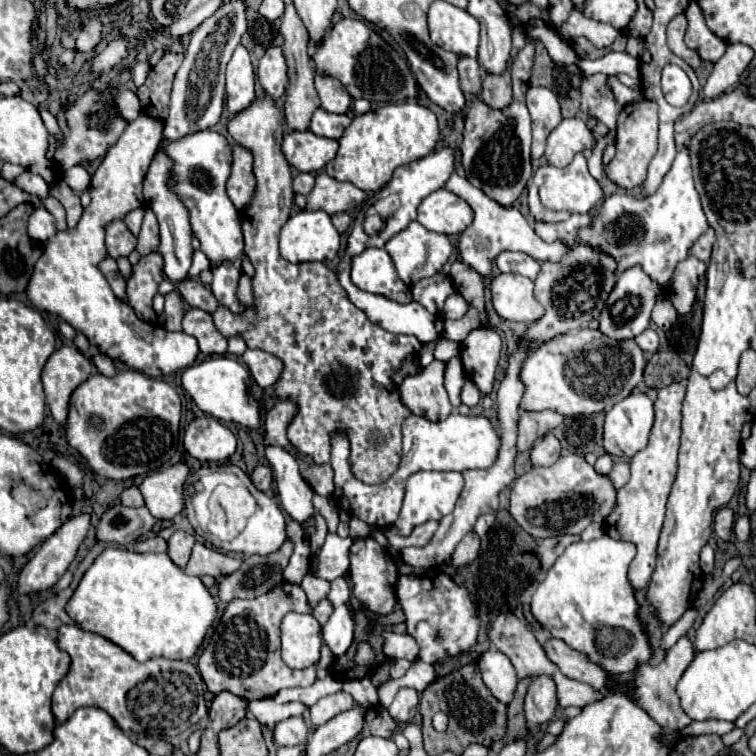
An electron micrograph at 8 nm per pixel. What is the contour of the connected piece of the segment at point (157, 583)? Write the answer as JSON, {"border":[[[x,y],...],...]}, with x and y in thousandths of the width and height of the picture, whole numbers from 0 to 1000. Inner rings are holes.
{"border":[[[139,725],[110,759],[102,780],[89,796],[89,812],[115,836],[134,839],[168,860],[179,873],[192,876],[208,868],[250,873],[269,849],[284,820],[287,802],[276,780],[261,762],[245,759],[221,733],[187,733],[165,725]]]}

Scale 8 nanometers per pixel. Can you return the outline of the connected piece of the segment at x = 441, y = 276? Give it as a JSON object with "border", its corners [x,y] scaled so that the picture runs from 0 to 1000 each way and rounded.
{"border":[[[581,360],[570,368],[560,368],[544,381],[546,397],[560,402],[570,415],[578,415],[578,418],[586,413],[589,397],[602,386],[604,386],[604,381],[602,381],[597,365],[589,360]]]}

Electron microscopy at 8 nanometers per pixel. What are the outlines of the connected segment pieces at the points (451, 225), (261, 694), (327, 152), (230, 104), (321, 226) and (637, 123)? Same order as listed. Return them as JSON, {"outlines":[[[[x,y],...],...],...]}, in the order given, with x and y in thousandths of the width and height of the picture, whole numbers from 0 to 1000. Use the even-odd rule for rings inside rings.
{"outlines":[[[[591,249],[567,257],[554,270],[552,294],[570,307],[602,312],[610,310],[623,296],[623,291],[626,291],[626,280],[620,270],[612,267],[599,254],[594,254]]],[[[369,772],[364,775],[358,783],[335,791],[335,794],[306,794],[290,820],[290,825],[284,825],[282,839],[276,844],[276,852],[271,854],[271,860],[263,868],[261,884],[276,910],[276,915],[290,918],[292,913],[303,913],[311,921],[319,921],[324,926],[348,926],[348,923],[358,923],[364,921],[369,913],[374,910],[388,910],[388,907],[411,907],[419,899],[419,878],[403,884],[403,886],[388,886],[382,884],[372,868],[369,868],[369,825],[372,817],[380,810],[411,810],[411,802],[406,804],[406,788],[398,780],[398,775],[393,772]]],[[[385,175],[374,183],[374,204],[382,220],[396,228],[419,228],[443,209],[448,196],[446,185],[417,180],[414,175]]],[[[313,61],[300,85],[300,146],[316,151],[337,135],[337,101],[324,61]]],[[[396,278],[372,302],[372,339],[382,347],[440,344],[448,333],[448,307],[427,278]]],[[[848,132],[840,138],[829,138],[819,153],[816,161],[816,204],[813,209],[800,220],[803,233],[819,243],[821,249],[843,249],[856,230],[856,217],[861,214],[861,209],[869,201],[869,175],[872,175],[872,143],[866,135],[861,132]]]]}

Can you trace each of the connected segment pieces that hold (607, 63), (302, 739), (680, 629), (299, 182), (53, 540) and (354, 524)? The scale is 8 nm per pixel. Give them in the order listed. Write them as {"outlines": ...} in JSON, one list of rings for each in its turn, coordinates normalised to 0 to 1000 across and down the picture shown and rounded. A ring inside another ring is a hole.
{"outlines":[[[[803,69],[792,79],[766,79],[763,87],[769,90],[771,98],[784,98],[784,95],[800,95],[800,98],[832,98],[837,103],[845,101],[845,79],[832,74],[829,69]]],[[[398,947],[372,952],[364,960],[364,984],[366,987],[403,984],[406,974],[409,974],[409,963],[406,963],[406,958],[403,958],[403,952]]],[[[914,802],[914,804],[882,833],[882,839],[880,839],[880,844],[877,844],[877,857],[880,857],[880,860],[888,857],[903,839],[909,839],[909,833],[917,828],[922,812],[925,812],[925,807],[922,807],[919,802]]],[[[393,230],[393,233],[388,235],[388,251],[390,251],[393,257],[401,257],[401,259],[406,259],[406,257],[411,254],[414,243],[417,243],[414,230]]],[[[107,680],[107,683],[91,685],[73,706],[67,706],[52,722],[52,728],[30,749],[30,754],[25,757],[25,767],[22,767],[22,783],[25,786],[49,786],[49,783],[57,783],[57,780],[70,778],[75,772],[75,767],[86,759],[86,754],[91,751],[91,746],[99,741],[102,725],[110,717],[115,701],[118,701],[118,680]]],[[[464,685],[462,696],[464,696],[464,709],[467,709],[467,712],[485,712],[485,706],[493,706],[493,698],[485,696],[485,693],[483,693],[480,688],[475,688],[475,685]]]]}

